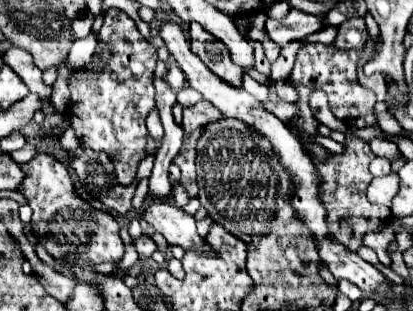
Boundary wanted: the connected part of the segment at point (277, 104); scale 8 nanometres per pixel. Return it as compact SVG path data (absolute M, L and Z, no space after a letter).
M275 82L270 85L270 101L263 105L267 111L275 114L279 119L282 119L282 121L286 122L288 119L294 117L294 115L298 115L300 111L295 104L284 102L278 97L275 85Z

